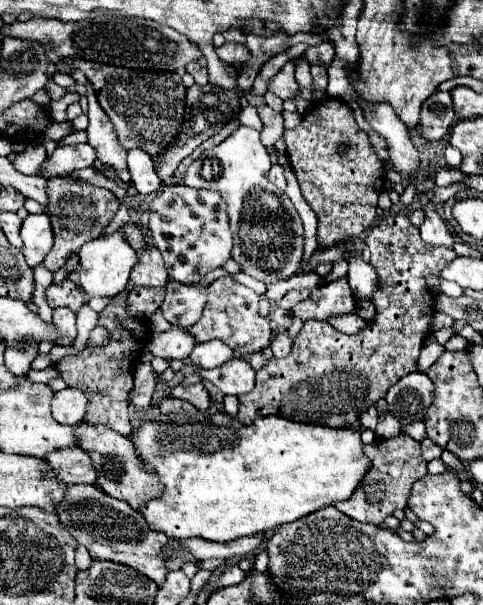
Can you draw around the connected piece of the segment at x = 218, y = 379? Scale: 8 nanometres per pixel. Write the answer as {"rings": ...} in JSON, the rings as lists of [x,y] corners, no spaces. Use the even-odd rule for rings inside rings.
{"rings":[[[229,358],[229,362],[213,368],[213,370],[201,370],[199,372],[205,380],[213,382],[223,394],[247,394],[255,386],[255,370],[249,366],[245,358]]]}

